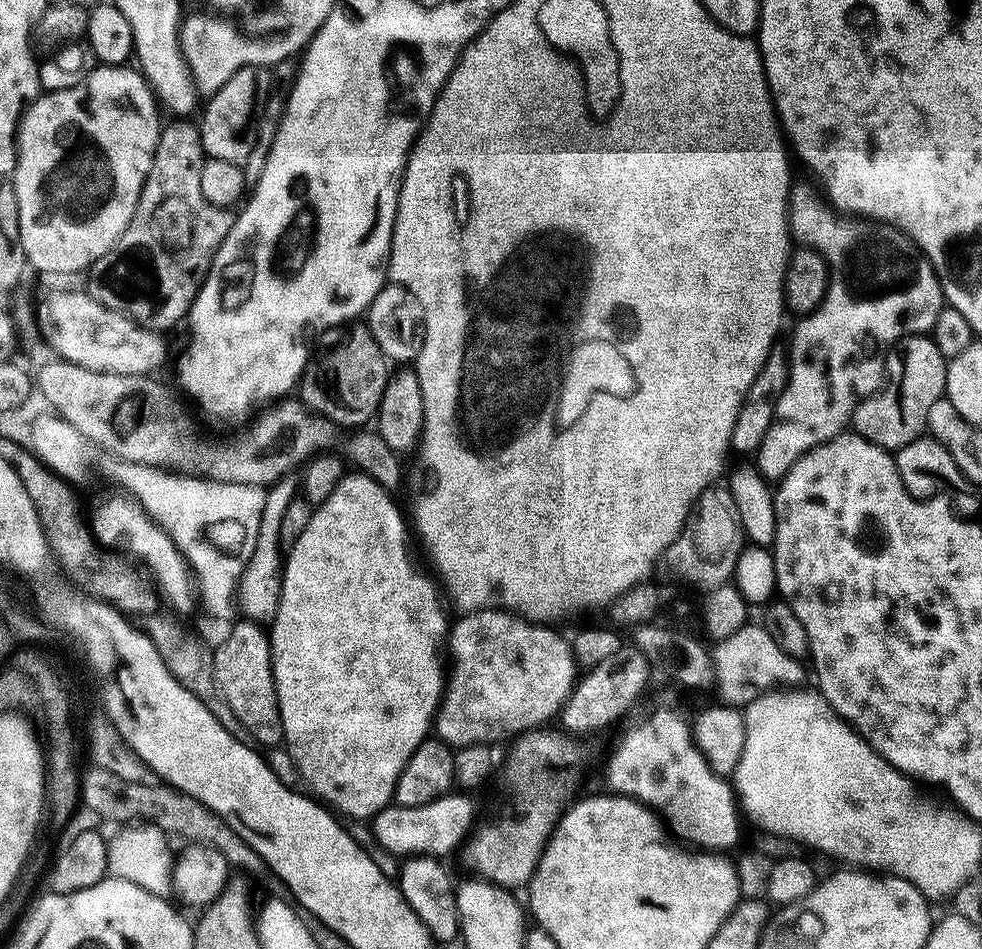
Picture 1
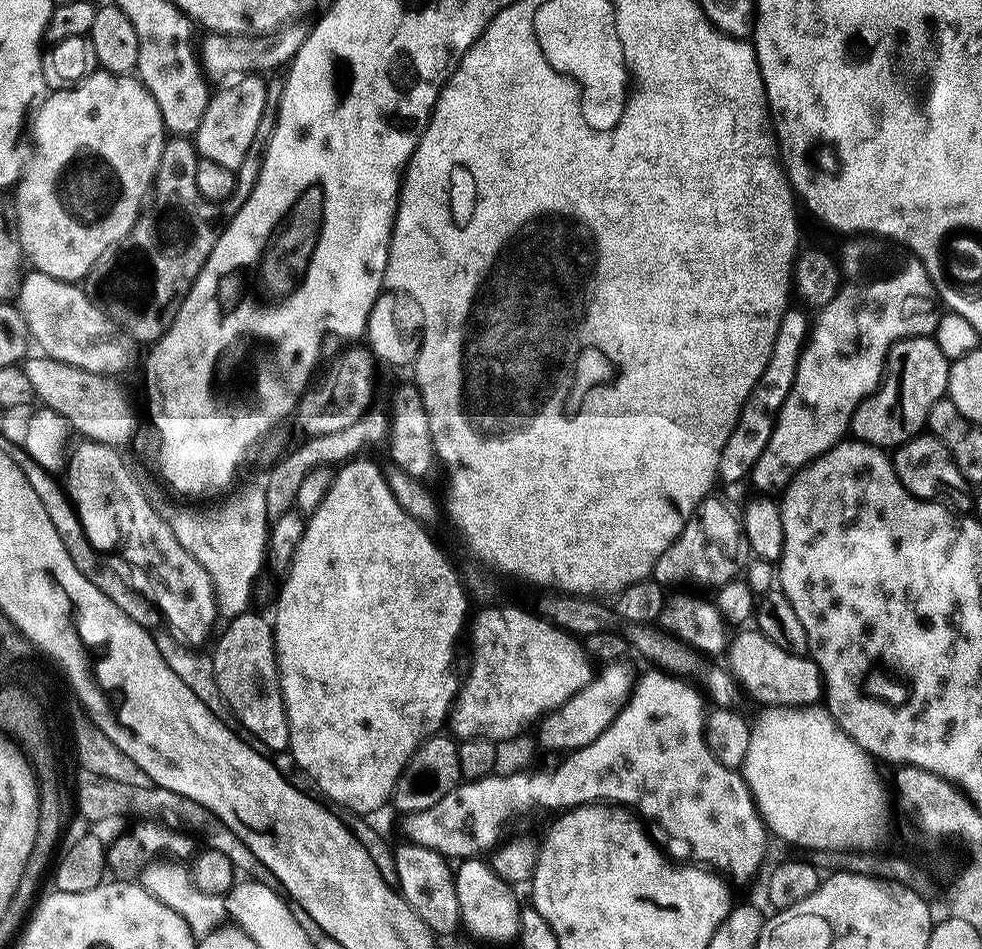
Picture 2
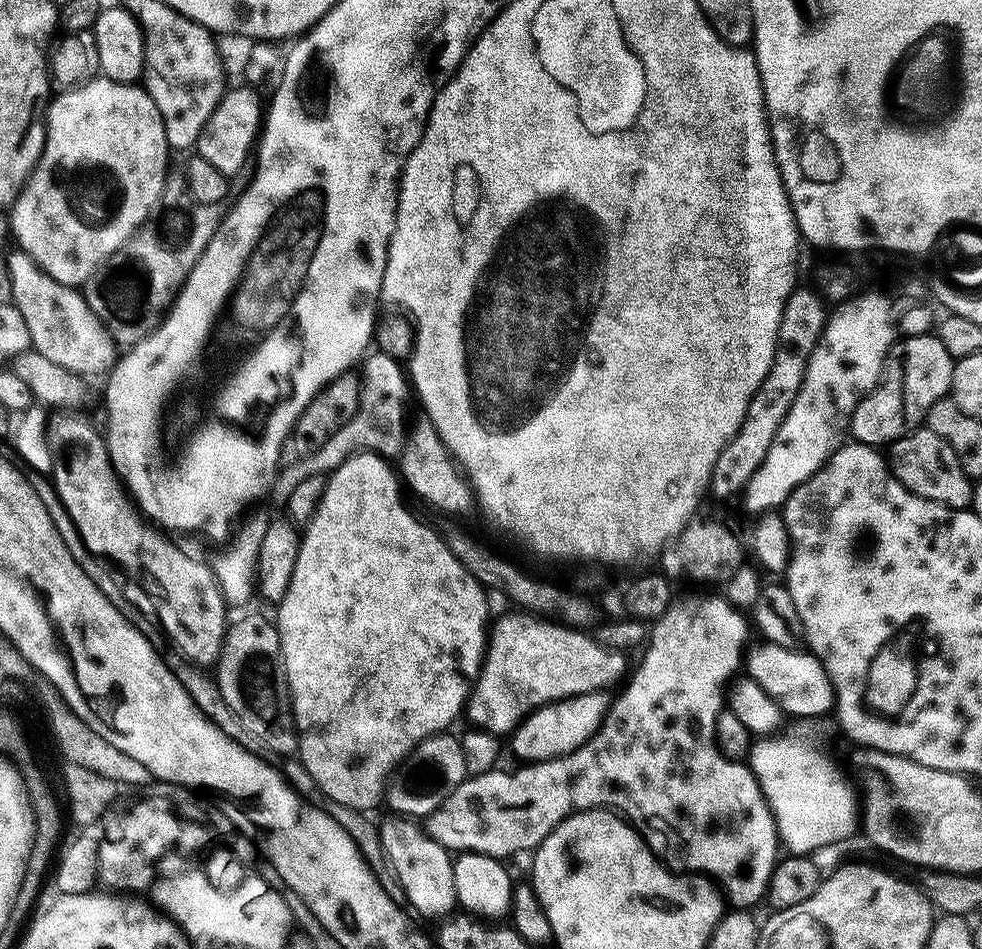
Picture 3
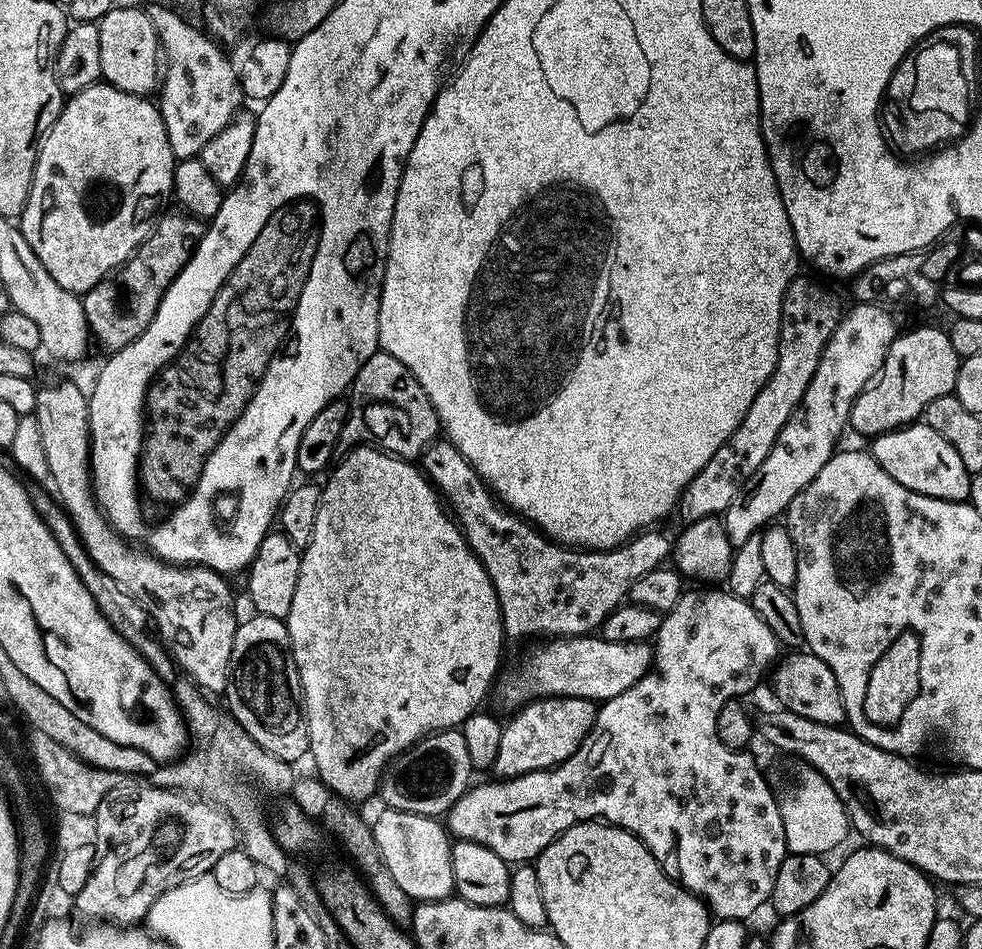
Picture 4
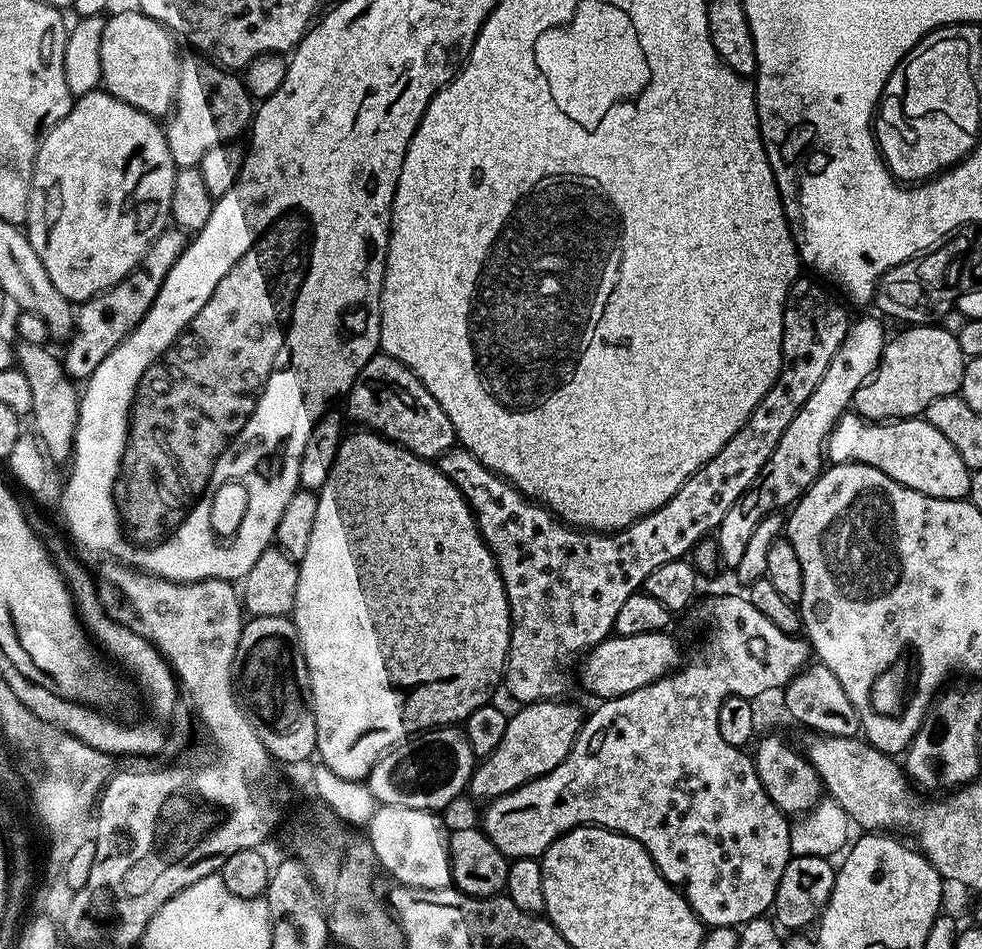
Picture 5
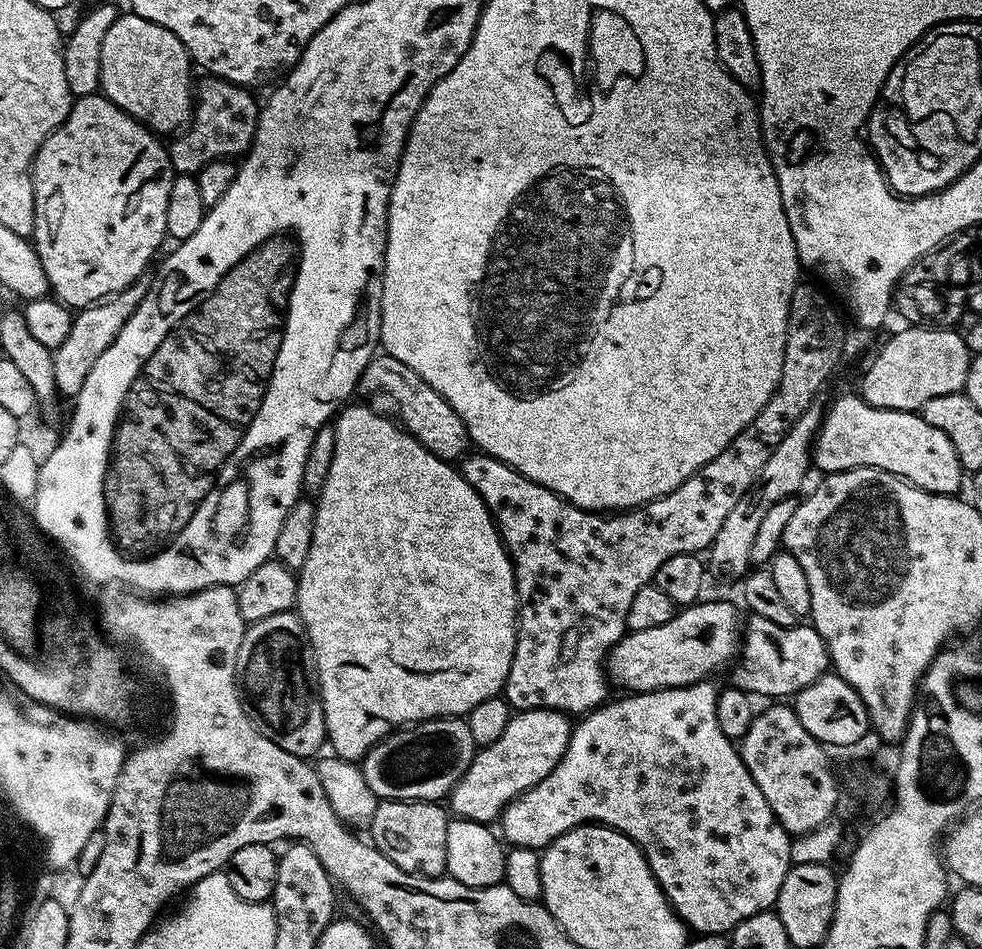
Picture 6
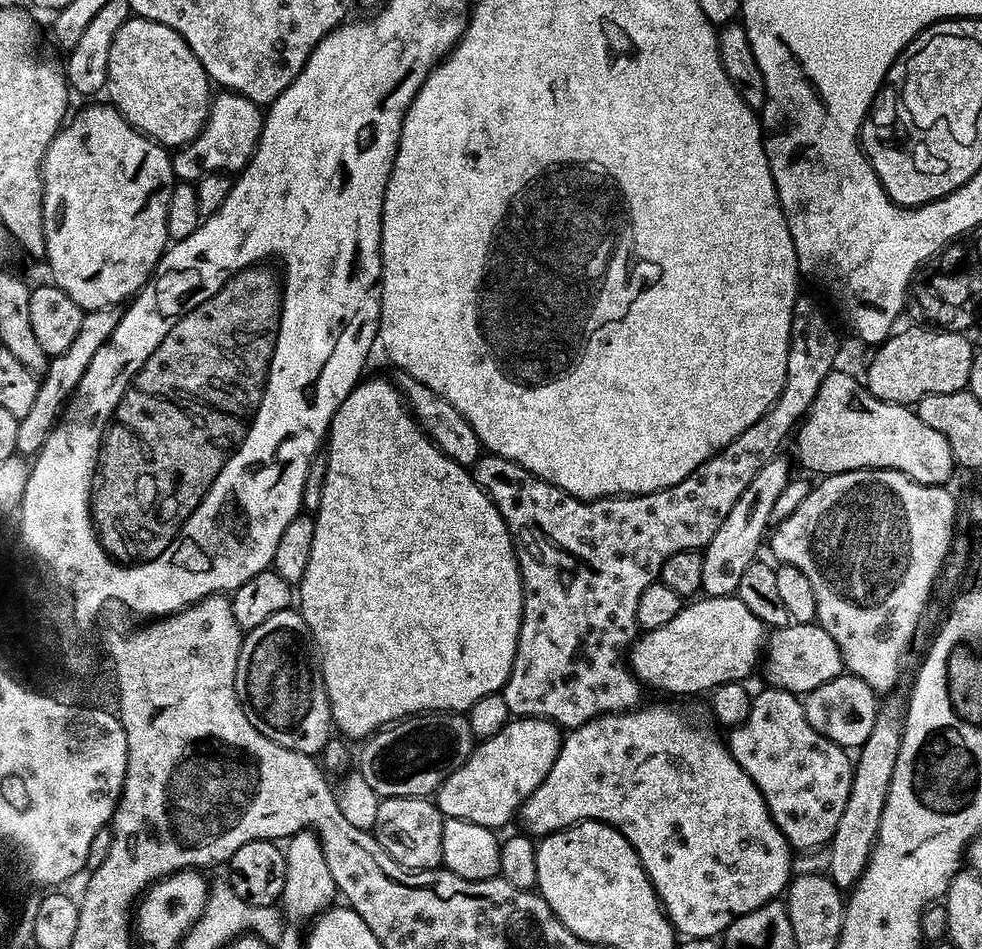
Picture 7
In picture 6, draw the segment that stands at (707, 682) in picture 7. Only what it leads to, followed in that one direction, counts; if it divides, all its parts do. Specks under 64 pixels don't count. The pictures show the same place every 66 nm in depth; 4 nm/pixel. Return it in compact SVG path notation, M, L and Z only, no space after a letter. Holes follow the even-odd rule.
M704 598L681 607L670 622L654 626L654 630L624 635L606 657L606 676L632 694L681 688L709 679L719 668L727 669L737 659L741 643L742 616L740 620L735 606L728 600Z

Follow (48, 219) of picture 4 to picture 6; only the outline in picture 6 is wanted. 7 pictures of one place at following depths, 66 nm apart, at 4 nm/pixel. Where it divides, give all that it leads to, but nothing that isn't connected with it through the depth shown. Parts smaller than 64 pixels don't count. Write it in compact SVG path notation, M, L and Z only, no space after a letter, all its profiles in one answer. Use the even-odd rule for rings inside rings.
M102 94L79 97L68 111L68 117L61 122L46 138L46 142L38 150L36 163L32 166L32 181L34 182L34 198L36 199L36 217L31 239L38 258L42 262L42 270L46 270L49 289L54 293L55 299L68 305L69 309L79 310L90 304L97 304L106 300L115 292L126 290L134 281L145 275L148 263L157 259L156 251L160 243L166 240L166 198L168 185L173 176L172 163L168 157L168 149L162 143L161 137L145 124L138 123L130 114L126 114L114 102L110 102Z

